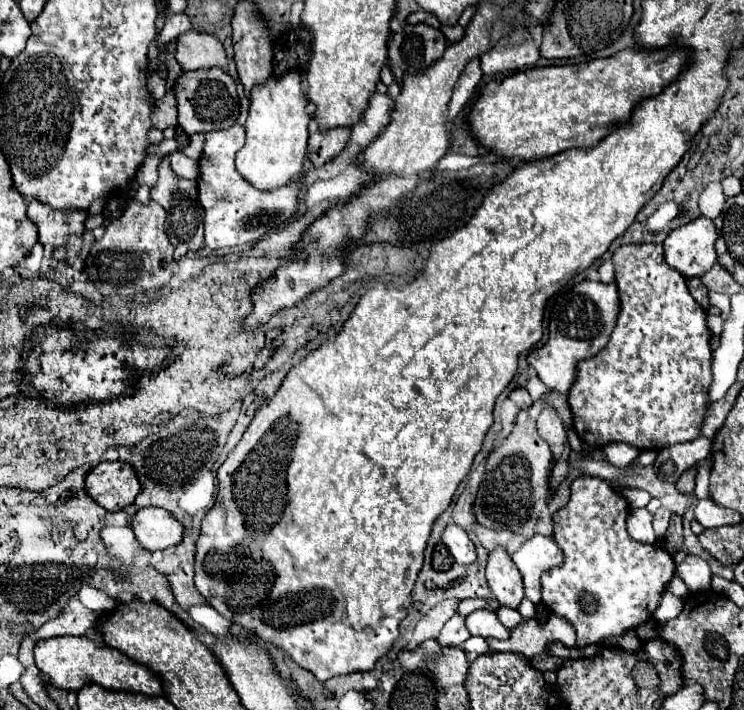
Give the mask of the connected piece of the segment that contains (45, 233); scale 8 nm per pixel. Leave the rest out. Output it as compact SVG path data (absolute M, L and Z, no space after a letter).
M31 200L27 208L27 218L37 226L41 246L59 248L59 246L67 246L73 234L81 236L85 232L83 222L87 218L87 212L51 210L49 206L43 206L37 200Z

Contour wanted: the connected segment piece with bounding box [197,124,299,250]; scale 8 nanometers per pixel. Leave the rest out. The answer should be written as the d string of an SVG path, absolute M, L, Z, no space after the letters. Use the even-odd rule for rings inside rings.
M235 124L227 130L205 134L205 150L199 158L199 204L205 210L205 246L211 250L243 246L261 240L269 230L285 224L297 206L299 180L285 188L259 192L235 170L235 154L243 148L245 128Z

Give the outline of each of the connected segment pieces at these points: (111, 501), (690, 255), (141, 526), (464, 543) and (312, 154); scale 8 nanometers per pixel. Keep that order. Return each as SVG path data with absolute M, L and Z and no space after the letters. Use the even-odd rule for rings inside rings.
M101 462L85 478L85 490L105 510L123 510L133 504L139 482L125 462Z
M701 216L681 228L675 228L665 238L665 262L687 278L703 276L717 260L715 240L715 224Z
M141 508L129 522L139 546L147 552L165 550L181 542L183 526L163 508Z
M449 524L443 530L441 542L447 546L447 550L451 552L451 556L455 558L457 564L471 564L475 560L475 546L469 540L467 532L463 528L459 528L457 524Z
M333 128L327 132L315 132L309 136L307 156L315 168L325 166L331 158L335 158L347 144L351 130L349 128Z

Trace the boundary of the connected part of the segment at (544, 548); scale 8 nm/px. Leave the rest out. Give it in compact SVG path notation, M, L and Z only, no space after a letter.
M533 536L529 538L517 552L511 554L515 564L521 564L521 568L517 568L523 576L523 584L525 584L525 598L529 598L533 604L539 604L541 600L541 574L561 566L563 554L561 548L557 546L557 542L551 536Z

